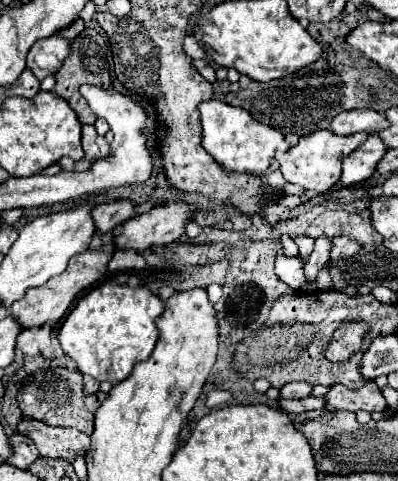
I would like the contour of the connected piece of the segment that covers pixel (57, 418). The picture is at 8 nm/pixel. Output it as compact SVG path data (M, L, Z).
M53 367L53 369L41 369L35 371L31 375L31 383L23 385L19 395L17 395L17 403L19 409L25 417L43 421L47 425L55 425L55 427L75 427L79 431L83 431L85 435L93 433L93 417L101 403L105 401L105 393L97 393L91 397L83 395L83 375L79 371L71 371L65 367Z

